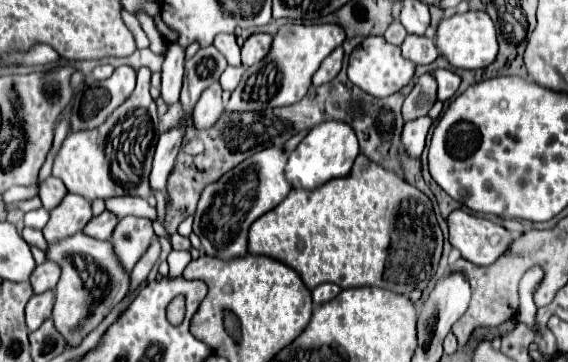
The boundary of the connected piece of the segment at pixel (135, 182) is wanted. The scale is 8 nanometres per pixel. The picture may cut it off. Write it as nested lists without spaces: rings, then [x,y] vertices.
[[[147,66],[139,68],[137,86],[133,90],[133,96],[123,104],[123,108],[113,112],[109,116],[109,120],[97,130],[67,134],[61,150],[55,156],[53,176],[61,178],[69,192],[83,196],[89,202],[95,198],[107,200],[107,198],[125,196],[125,194],[141,196],[141,198],[155,196],[157,204],[159,204],[159,212],[165,210],[163,192],[153,192],[149,186],[149,170],[151,170],[151,162],[153,162],[157,134],[155,134],[155,138],[151,134],[145,138],[133,134],[133,132],[153,132],[153,130],[157,132],[159,118],[156,102],[150,94],[150,80],[151,70]]]

